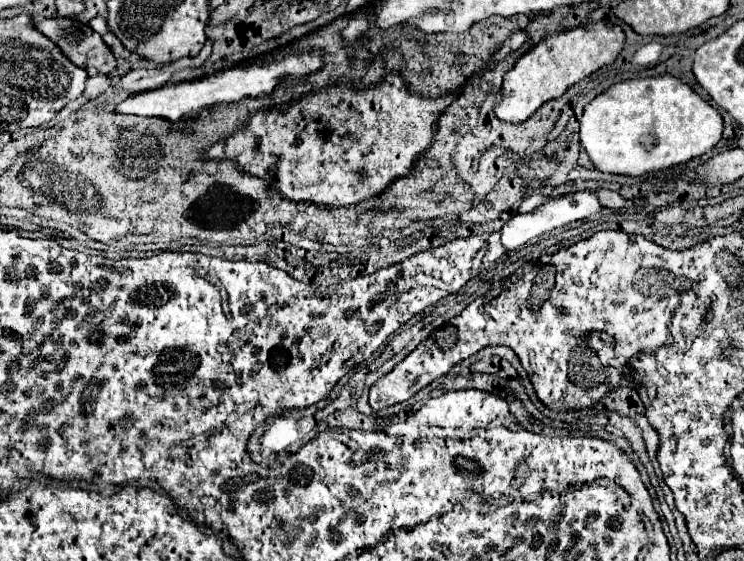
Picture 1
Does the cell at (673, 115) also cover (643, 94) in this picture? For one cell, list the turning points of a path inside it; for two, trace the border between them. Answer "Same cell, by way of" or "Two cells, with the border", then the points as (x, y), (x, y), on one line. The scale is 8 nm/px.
Same cell, by way of (657, 102)

